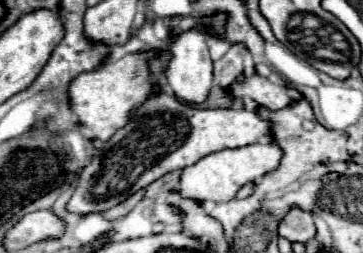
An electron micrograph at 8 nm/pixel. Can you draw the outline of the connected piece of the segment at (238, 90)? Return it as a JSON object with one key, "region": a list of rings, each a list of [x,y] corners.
{"region":[[[253,74],[249,78],[243,78],[241,82],[233,82],[229,88],[229,94],[233,98],[249,96],[257,104],[269,108],[269,110],[281,110],[291,104],[291,98],[287,96],[287,88],[281,80],[263,78],[259,74]]]}

